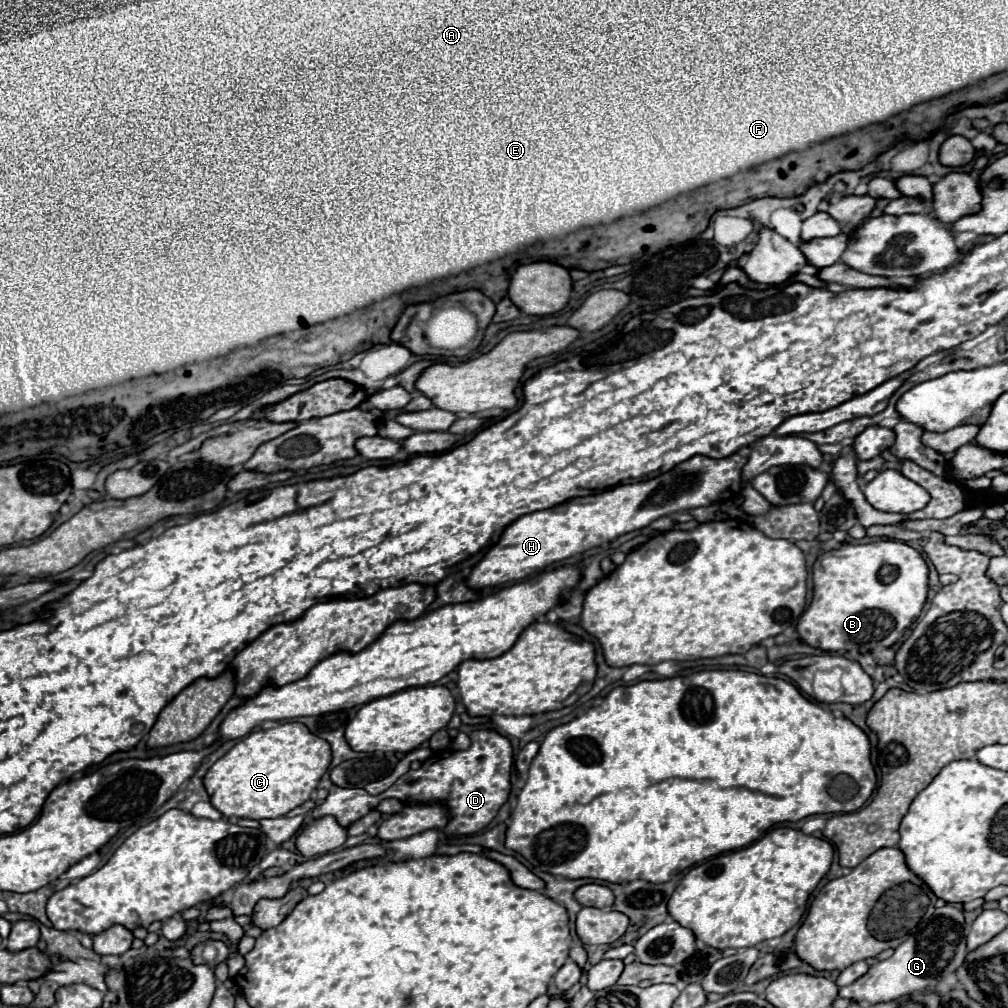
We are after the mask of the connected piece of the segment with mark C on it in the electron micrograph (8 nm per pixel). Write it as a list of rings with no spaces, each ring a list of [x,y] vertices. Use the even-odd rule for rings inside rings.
[[[288,722],[270,730],[250,732],[248,738],[238,742],[228,754],[224,754],[204,776],[204,788],[210,796],[212,806],[226,818],[280,818],[286,816],[296,806],[310,800],[312,792],[318,788],[322,774],[328,770],[332,762],[330,744],[318,736],[314,736],[304,724]]]

